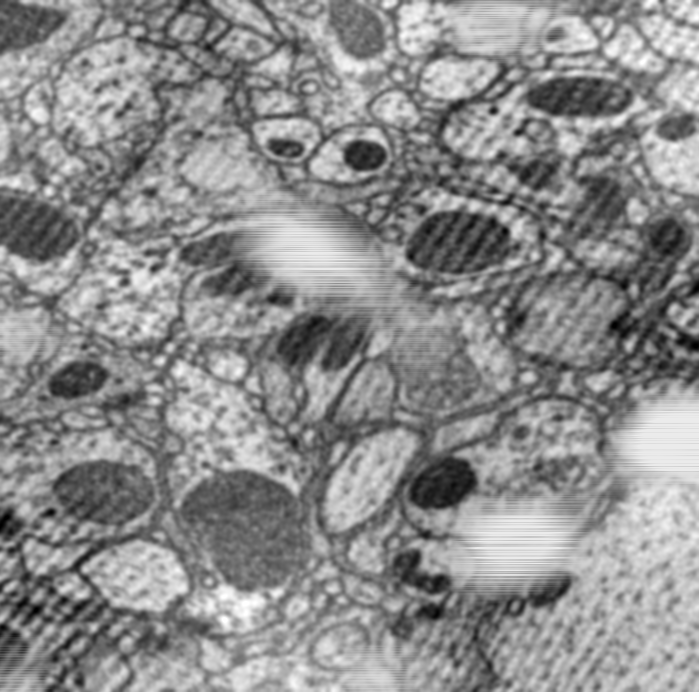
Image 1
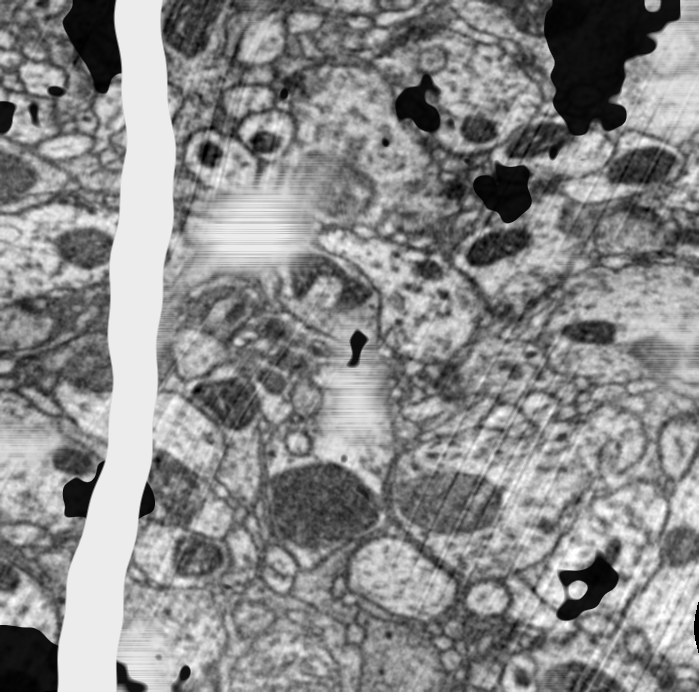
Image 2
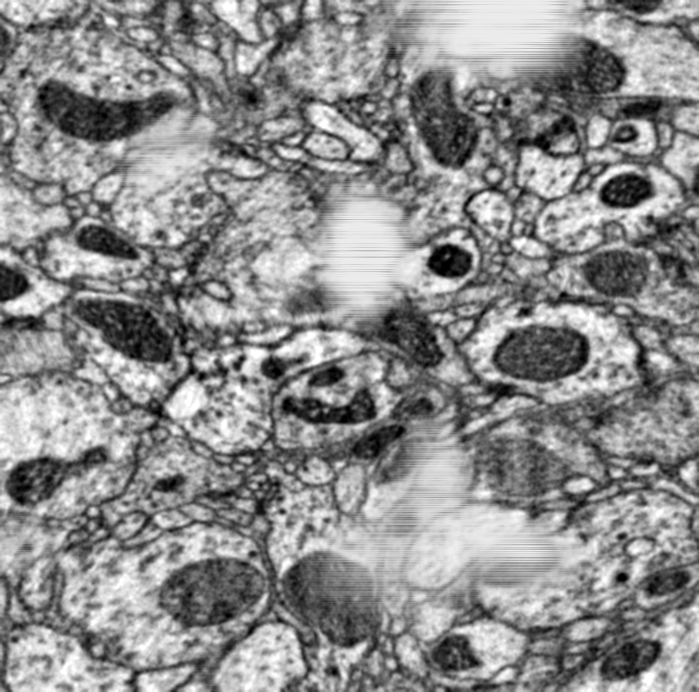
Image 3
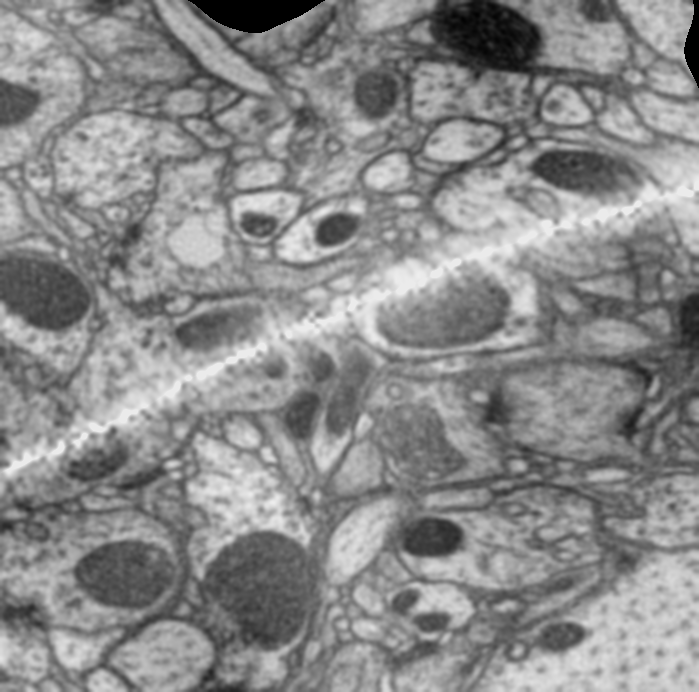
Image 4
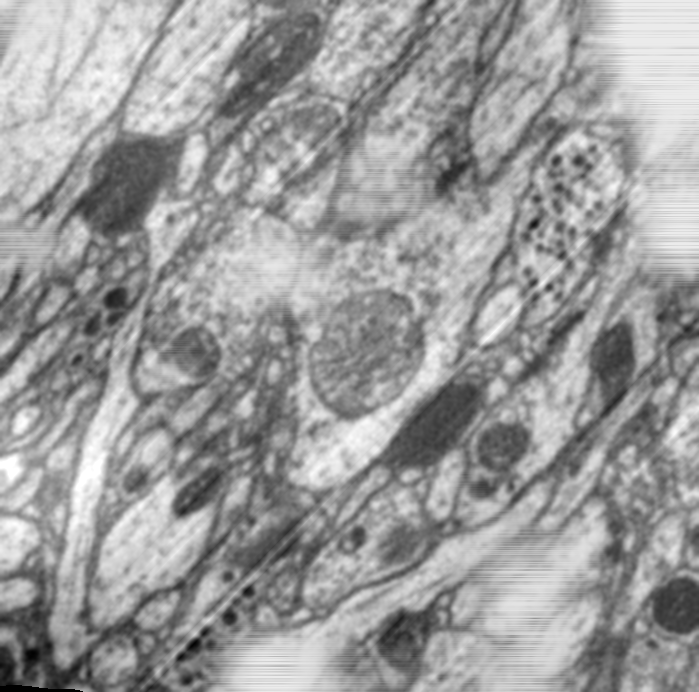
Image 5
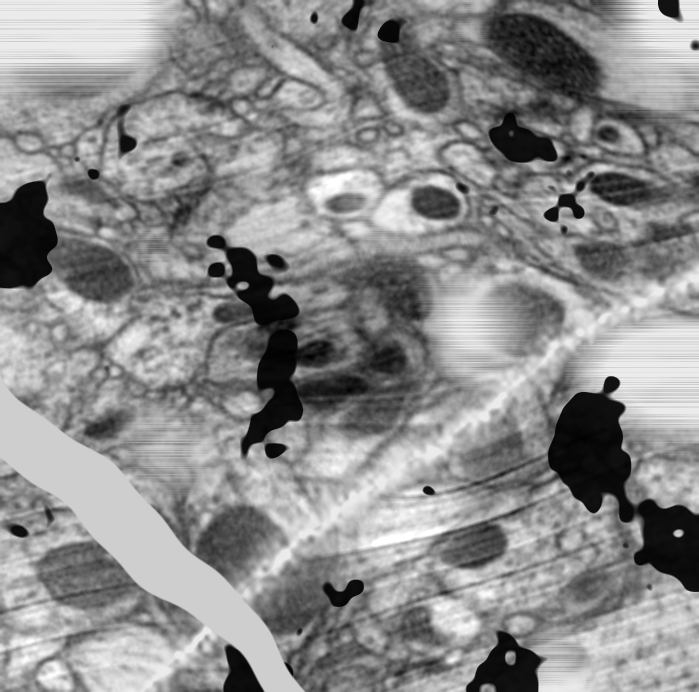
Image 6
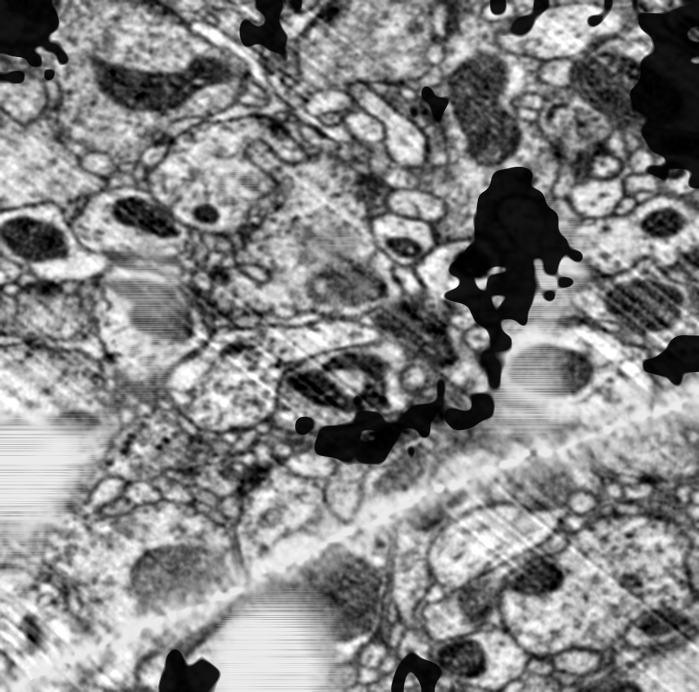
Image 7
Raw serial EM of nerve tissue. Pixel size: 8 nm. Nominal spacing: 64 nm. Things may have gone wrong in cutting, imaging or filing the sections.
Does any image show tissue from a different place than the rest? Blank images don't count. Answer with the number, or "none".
5

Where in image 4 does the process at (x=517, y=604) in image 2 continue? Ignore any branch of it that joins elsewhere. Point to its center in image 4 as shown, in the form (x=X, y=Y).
(x=79, y=651)

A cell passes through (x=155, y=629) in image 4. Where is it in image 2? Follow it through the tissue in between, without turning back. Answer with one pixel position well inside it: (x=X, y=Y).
(x=393, y=572)

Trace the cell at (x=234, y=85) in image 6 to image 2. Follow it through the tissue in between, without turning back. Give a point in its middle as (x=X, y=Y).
(x=351, y=0)

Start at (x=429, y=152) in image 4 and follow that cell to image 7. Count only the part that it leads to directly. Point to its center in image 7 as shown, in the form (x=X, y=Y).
(x=591, y=198)

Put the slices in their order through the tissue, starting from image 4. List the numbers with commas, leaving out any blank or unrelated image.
4, 1, 6, 3, 7, 2

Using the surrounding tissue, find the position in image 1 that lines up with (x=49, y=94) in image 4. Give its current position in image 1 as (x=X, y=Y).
(x=61, y=18)

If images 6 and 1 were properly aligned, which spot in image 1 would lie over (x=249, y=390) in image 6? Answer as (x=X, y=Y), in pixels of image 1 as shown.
(x=236, y=350)

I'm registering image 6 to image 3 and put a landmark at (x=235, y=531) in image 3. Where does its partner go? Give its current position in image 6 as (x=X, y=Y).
(x=155, y=475)

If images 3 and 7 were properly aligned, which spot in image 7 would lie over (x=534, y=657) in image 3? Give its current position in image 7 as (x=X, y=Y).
(x=532, y=678)

